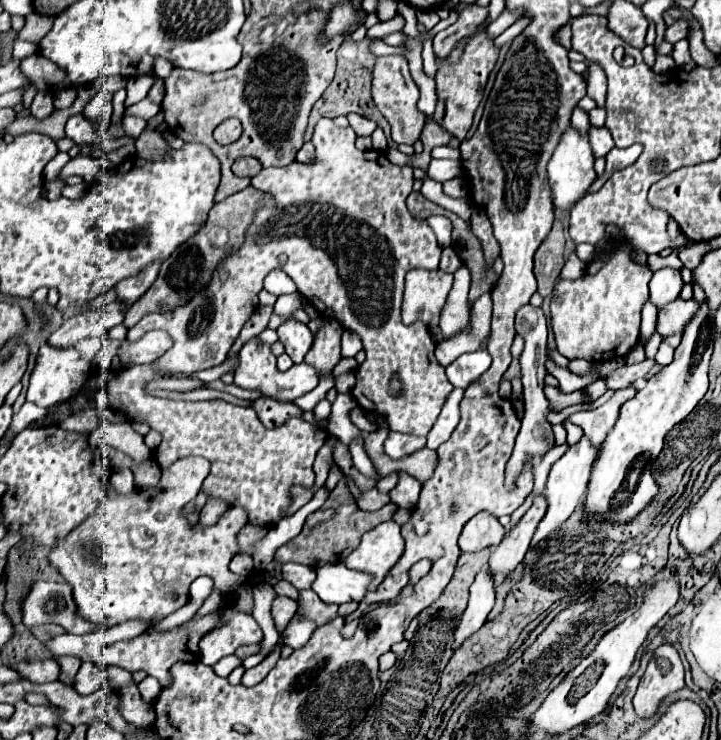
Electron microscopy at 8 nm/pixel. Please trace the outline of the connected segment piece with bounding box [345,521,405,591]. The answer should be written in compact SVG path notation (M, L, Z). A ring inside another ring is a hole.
M395 521L377 525L363 535L361 545L345 559L347 567L369 571L375 575L373 585L369 585L369 591L375 591L389 575L393 565L401 559L405 551L405 541L399 531L401 529Z

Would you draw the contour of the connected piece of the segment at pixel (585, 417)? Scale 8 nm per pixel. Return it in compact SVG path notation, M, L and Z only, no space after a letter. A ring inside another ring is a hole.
M645 379L637 381L635 387L627 387L617 391L605 405L597 407L597 409L589 409L589 411L577 411L569 417L571 423L579 425L585 431L585 437L591 441L591 445L599 445L601 439L605 439L605 435L611 431L611 425L617 421L617 411L619 407L629 401L631 397L635 397L635 391L641 389L645 385Z

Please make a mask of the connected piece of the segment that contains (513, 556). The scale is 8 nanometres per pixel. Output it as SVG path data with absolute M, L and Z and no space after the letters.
M539 495L533 501L531 509L515 525L515 529L509 531L509 537L505 537L493 551L487 567L489 567L489 573L493 575L495 583L507 581L511 577L513 569L521 563L521 559L525 557L525 553L529 549L533 531L543 515L545 515L545 495Z

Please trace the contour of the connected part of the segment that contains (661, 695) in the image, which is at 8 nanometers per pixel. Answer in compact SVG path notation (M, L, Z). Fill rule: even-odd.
M669 643L657 647L633 697L637 717L641 719L653 717L667 695L677 693L685 687L683 677L685 669L675 647Z

